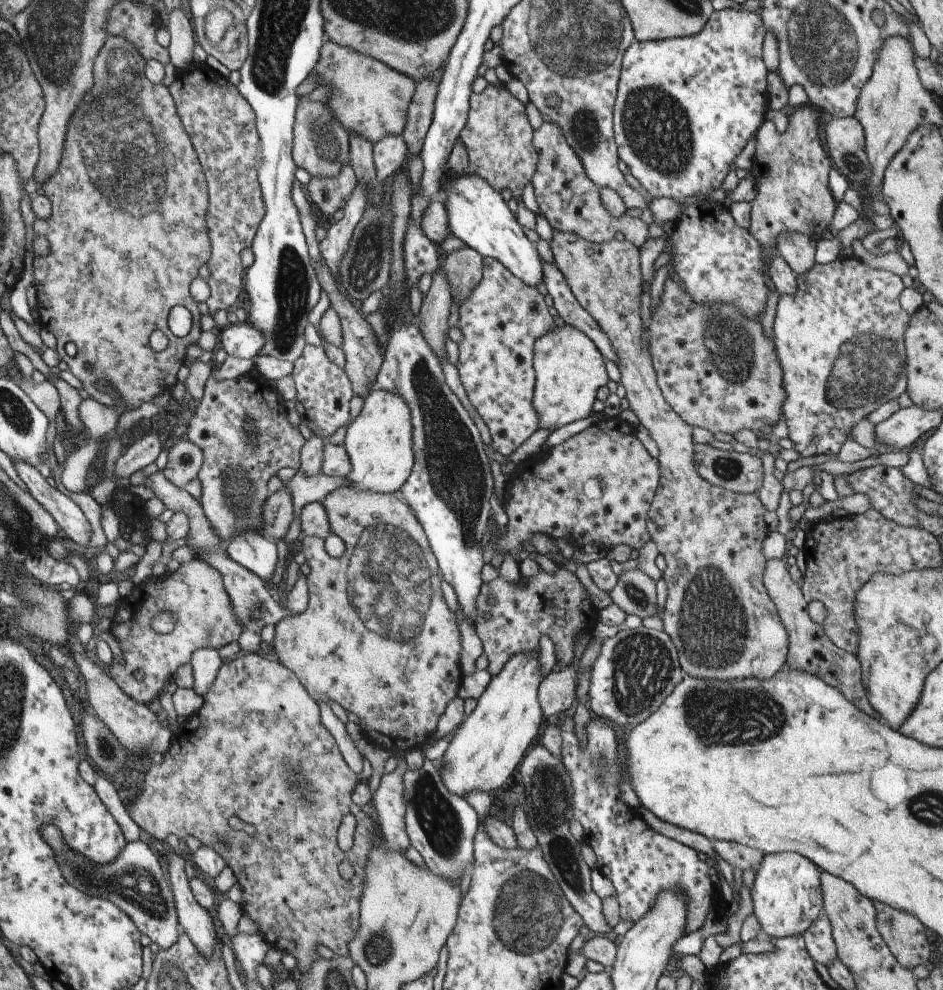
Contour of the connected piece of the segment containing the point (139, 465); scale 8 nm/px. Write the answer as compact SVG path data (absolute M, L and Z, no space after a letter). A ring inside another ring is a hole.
M151 433L126 448L115 462L115 474L117 477L129 478L137 470L146 468L148 464L155 462L162 450L160 434Z

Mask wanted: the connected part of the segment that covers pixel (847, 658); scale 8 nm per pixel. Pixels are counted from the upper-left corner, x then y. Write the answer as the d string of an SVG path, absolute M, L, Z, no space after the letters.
M772 558L765 563L763 572L763 583L778 609L783 625L786 627L789 636L789 649L787 654L787 666L792 670L802 670L808 674L814 674L822 678L828 686L838 688L844 698L852 702L862 712L878 720L881 716L874 710L868 700L866 688L862 684L861 664L855 653L838 648L824 632L821 624L812 621L808 614L808 603L803 597L801 587L790 577L789 565L785 558Z

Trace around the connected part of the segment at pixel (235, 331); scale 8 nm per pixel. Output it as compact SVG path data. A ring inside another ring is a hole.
M248 321L234 323L221 330L222 348L228 356L252 359L258 356L266 344L262 330L252 326Z

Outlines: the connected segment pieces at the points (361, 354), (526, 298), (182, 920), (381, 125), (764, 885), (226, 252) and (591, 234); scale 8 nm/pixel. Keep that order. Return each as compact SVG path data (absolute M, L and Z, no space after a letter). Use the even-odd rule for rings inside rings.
M324 257L320 258L318 262L314 263L316 270L316 278L321 286L321 290L324 290L330 298L331 307L338 312L340 316L340 322L343 332L343 351L345 354L346 364L344 370L352 383L352 390L356 396L366 398L372 392L372 384L380 372L382 366L383 354L380 352L380 346L378 346L378 338L376 338L376 332L372 330L372 326L366 322L359 305L353 300L349 299L345 293L340 289L340 286L334 282L334 276L326 264Z
M484 258L483 275L478 286L474 287L468 300L462 302L459 308L459 323L464 340L459 344L459 358L456 367L460 382L482 420L488 426L492 442L490 447L502 456L512 454L520 444L525 442L540 428L538 414L532 406L535 389L535 372L533 369L534 342L546 334L546 330L554 330L553 309L548 297L542 295L538 288L524 284L518 276L500 261L494 258Z
M176 850L163 852L168 863L169 880L171 882L175 908L180 929L188 934L196 950L210 958L216 948L216 926L209 911L202 908L190 888L189 879L185 872L184 858L175 853Z
M328 38L309 77L319 81L317 86L330 88L330 98L324 102L324 106L334 114L334 118L348 134L362 136L370 144L386 136L401 136L417 81L408 78L406 74L398 74L376 58L364 56L352 48L338 46Z
M792 852L764 855L751 890L754 916L762 926L764 937L803 935L814 920L821 916L823 896L820 874L821 869L802 854Z
M184 67L175 75L174 83L169 87L170 94L176 103L178 114L184 125L186 134L190 137L192 146L201 162L208 186L208 212L206 212L206 228L210 238L211 255L207 262L210 268L210 296L205 301L208 305L208 315L214 316L218 310L230 308L244 286L244 265L241 252L251 248L254 237L260 228L265 213L261 187L258 182L258 166L260 166L260 139L256 130L255 112L236 85L210 67Z
M546 122L533 130L532 146L538 152L538 164L534 176L532 176L532 186L534 187L535 199L541 213L547 218L553 230L562 230L562 232L570 232L576 234L580 238L584 238L588 242L608 242L614 239L616 232L623 232L627 240L630 240L637 247L641 247L648 237L649 226L642 218L632 218L629 214L622 214L620 217L610 216L600 198L600 189L588 178L584 170L582 161L578 158L578 154L568 146L562 129L553 122Z

